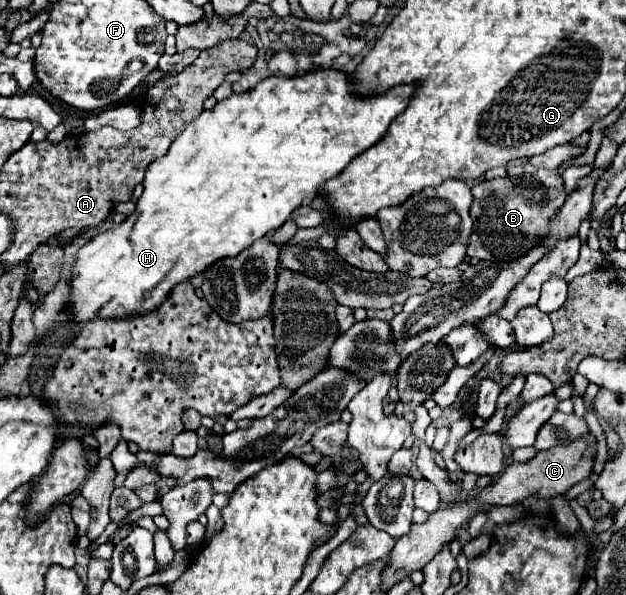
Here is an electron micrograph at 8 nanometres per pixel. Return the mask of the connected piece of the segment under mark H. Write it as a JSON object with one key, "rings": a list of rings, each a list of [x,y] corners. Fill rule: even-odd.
{"rings":[[[317,69],[317,71],[311,71],[303,77],[291,77],[291,79],[267,77],[255,89],[251,89],[243,95],[233,93],[229,99],[219,101],[211,111],[203,111],[199,115],[199,119],[195,119],[191,125],[187,125],[187,129],[171,143],[171,149],[167,151],[167,155],[163,155],[161,159],[155,159],[147,167],[145,181],[143,181],[143,193],[135,203],[135,211],[121,225],[117,225],[115,229],[97,233],[91,241],[87,241],[77,251],[77,259],[75,259],[75,265],[73,265],[73,277],[71,277],[71,297],[69,297],[67,307],[65,307],[73,317],[71,321],[73,323],[87,323],[87,321],[97,319],[97,317],[101,317],[101,319],[127,319],[127,317],[147,315],[147,313],[159,309],[179,283],[189,281],[191,277],[203,273],[215,261],[221,261],[221,259],[227,259],[227,257],[237,257],[253,241],[257,241],[257,239],[265,237],[267,233],[273,233],[275,229],[279,229],[291,217],[291,213],[303,203],[303,199],[317,197],[317,189],[319,189],[321,183],[337,177],[349,165],[349,161],[353,161],[357,155],[367,151],[371,145],[375,145],[385,135],[389,123],[407,107],[413,89],[415,89],[415,85],[399,85],[399,87],[395,87],[395,89],[391,89],[385,95],[379,95],[379,97],[359,97],[351,91],[351,81],[347,79],[345,73],[335,71],[335,69]]]}

